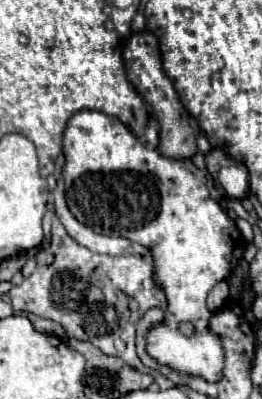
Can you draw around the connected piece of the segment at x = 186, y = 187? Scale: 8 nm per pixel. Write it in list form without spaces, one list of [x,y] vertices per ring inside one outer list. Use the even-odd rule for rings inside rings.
[[[80,110],[68,120],[63,132],[62,153],[66,158],[62,174],[70,212],[98,234],[124,236],[152,250],[154,282],[158,282],[166,294],[168,320],[148,334],[148,354],[160,364],[216,382],[222,374],[224,352],[220,338],[208,332],[210,312],[206,308],[206,296],[218,282],[230,278],[244,254],[246,240],[242,240],[234,220],[230,220],[220,204],[210,198],[206,186],[208,172],[196,168],[192,160],[170,160],[156,150],[148,150],[118,118],[96,110]],[[180,322],[192,322],[196,336],[182,336],[178,330]]]

